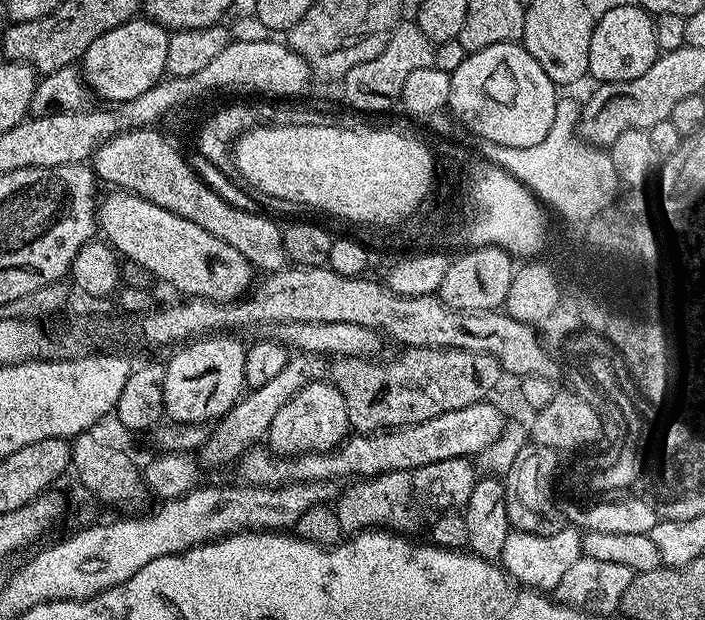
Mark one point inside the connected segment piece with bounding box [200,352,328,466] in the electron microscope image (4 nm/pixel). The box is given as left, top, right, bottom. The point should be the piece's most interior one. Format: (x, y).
(233, 434)

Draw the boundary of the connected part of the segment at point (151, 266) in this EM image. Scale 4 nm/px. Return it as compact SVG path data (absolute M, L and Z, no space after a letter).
M119 190L109 193L98 204L98 228L103 239L125 261L133 260L144 266L157 281L165 280L185 297L239 300L253 287L252 263L242 258L242 254L234 250L234 246L226 246L222 238L206 234L202 226L194 226L194 222L170 210L162 210L162 206L154 206L154 202L141 196Z

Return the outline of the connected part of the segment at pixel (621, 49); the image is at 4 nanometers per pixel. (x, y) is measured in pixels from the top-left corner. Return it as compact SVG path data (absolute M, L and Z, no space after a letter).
M639 3L616 4L604 13L599 13L590 38L590 62L588 75L600 84L617 84L642 78L650 66L654 66L658 49L656 47L656 21L641 8Z

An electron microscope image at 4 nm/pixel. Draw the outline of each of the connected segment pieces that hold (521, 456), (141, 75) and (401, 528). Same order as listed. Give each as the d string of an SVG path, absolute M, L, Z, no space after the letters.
M526 442L514 458L514 466L503 477L506 512L513 529L530 534L558 534L566 526L564 512L552 501L552 483L556 480L558 453L550 446Z
M137 18L114 30L106 30L85 50L82 57L82 75L84 83L93 93L101 96L101 101L113 105L130 102L138 94L146 94L154 85L166 76L166 50L169 31L160 24L147 18Z
M467 456L458 458L446 458L438 462L430 462L426 466L418 466L410 470L398 470L397 472L383 472L380 476L369 476L357 479L349 488L341 491L334 507L338 514L338 522L345 533L355 534L361 530L391 530L397 534L416 534L431 529L432 523L443 514L465 507L474 490L478 473L471 459Z

